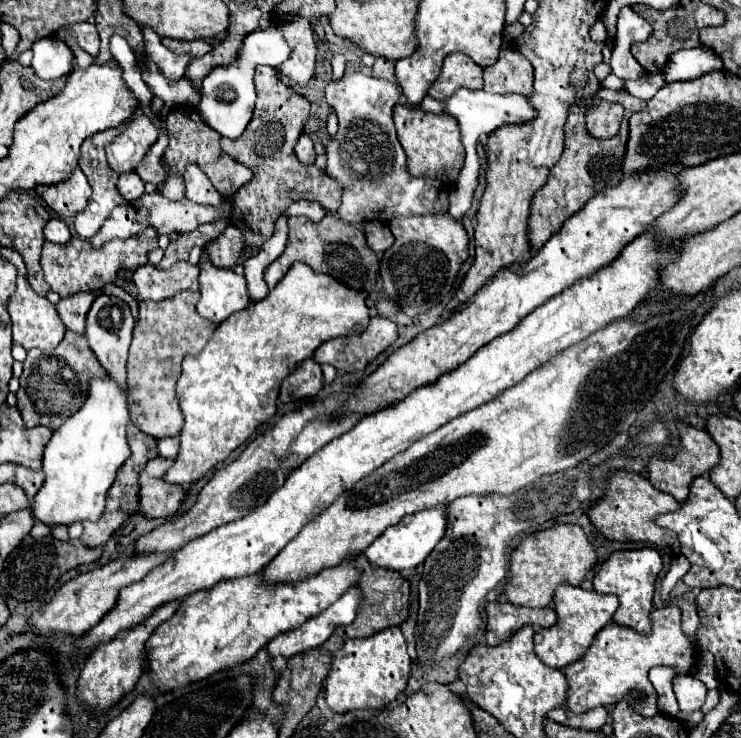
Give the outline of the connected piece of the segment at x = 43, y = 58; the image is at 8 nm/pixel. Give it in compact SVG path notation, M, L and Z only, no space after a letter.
M54 37L38 39L32 45L32 69L40 79L58 79L72 71L74 55L70 47Z

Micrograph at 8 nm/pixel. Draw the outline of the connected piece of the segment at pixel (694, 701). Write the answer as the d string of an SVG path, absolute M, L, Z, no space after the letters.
M678 675L672 681L674 685L674 693L680 705L680 711L684 713L692 713L692 711L700 711L706 699L706 685L690 675Z

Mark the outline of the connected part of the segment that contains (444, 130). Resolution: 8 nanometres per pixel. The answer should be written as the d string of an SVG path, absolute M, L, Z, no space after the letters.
M396 105L394 107L394 125L398 139L408 157L408 171L414 177L434 177L446 185L452 185L464 165L464 147L460 141L458 123L452 115L446 113L424 113L420 107Z

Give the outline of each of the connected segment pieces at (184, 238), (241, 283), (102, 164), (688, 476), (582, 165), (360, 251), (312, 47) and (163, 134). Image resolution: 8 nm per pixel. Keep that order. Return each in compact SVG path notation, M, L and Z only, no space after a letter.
M190 231L190 233L180 233L180 237L176 241L172 241L168 245L168 249L164 251L164 257L162 261L156 265L156 269L168 269L172 267L176 261L182 261L182 259L188 259L188 253L190 249L194 247L196 243L196 233Z
M206 253L200 259L200 295L198 313L212 323L222 323L232 313L244 311L250 305L244 275L214 267Z
M118 127L118 129L110 129L110 131L100 131L100 133L88 137L88 139L82 143L80 169L82 169L84 175L88 177L88 183L90 183L90 187L92 187L92 197L88 199L86 209L80 211L80 213L74 217L74 231L76 231L80 237L94 237L94 235L98 233L98 229L104 225L104 221L110 217L112 209L126 203L124 197L116 191L116 171L108 165L106 153L104 153L104 147L114 139L116 133L120 133L120 127Z
M678 425L678 429L680 429L680 437L682 437L682 455L652 457L652 461L650 461L650 483L656 489L670 493L674 499L684 503L688 499L692 479L706 475L712 467L716 467L720 463L720 449L706 431L698 431L698 429L686 427L686 425Z
M600 89L598 91L600 99L622 103L626 107L622 127L612 139L594 139L586 133L584 129L584 109L576 105L564 125L564 153L560 161L552 167L550 177L542 189L536 191L534 201L532 201L532 221L530 221L530 235L532 235L532 247L542 247L556 231L560 231L562 223L572 217L576 211L584 207L588 199L592 199L596 193L604 191L606 187L618 185L624 177L624 171L620 171L620 159L624 159L624 143L628 141L628 119L632 113L642 111L646 101L630 95L628 91L622 89Z
M334 213L326 215L324 221L328 221L328 223L322 225L322 223L312 222L304 216L290 217L286 249L264 273L264 279L266 279L268 287L276 287L276 283L286 275L286 271L296 261L302 261L308 267L312 267L312 271L316 271L316 273L330 275L330 277L342 281L344 285L348 285L348 287L352 287L356 291L372 295L376 291L376 283L378 283L378 257L366 245L364 233L360 229L356 229L354 225L344 223Z
M273 17L276 27L282 29L284 39L288 41L292 49L292 55L276 67L280 79L284 79L288 85L300 85L306 87L316 71L316 39L311 30L311 24L300 17Z
M164 111L160 113L160 123L162 123L162 131L160 131L158 141L150 147L148 155L136 167L136 173L140 175L140 179L144 183L154 183L154 185L160 183L160 179L166 177L166 171L164 171L164 167L160 163L160 159L164 155L164 149L168 147L168 131L164 127Z

